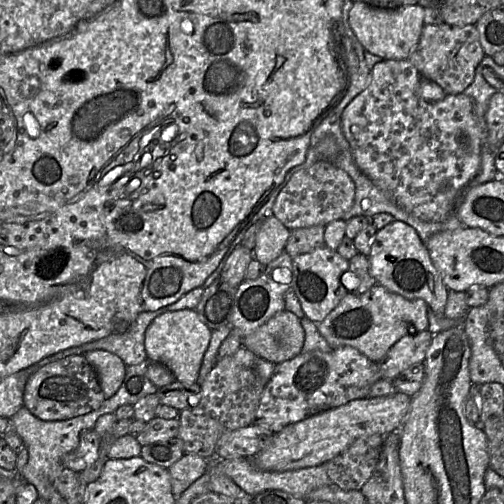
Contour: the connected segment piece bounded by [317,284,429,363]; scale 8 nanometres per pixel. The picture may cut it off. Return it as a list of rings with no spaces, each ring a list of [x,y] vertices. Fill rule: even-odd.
[[[375,284],[364,293],[349,292],[319,323],[318,331],[332,348],[351,346],[378,363],[403,336],[428,330],[428,306],[422,299],[407,299]]]

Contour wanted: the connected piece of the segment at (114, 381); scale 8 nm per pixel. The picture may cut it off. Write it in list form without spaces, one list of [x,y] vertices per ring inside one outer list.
[[[94,350],[84,354],[95,369],[106,399],[112,397],[122,385],[126,364],[115,354],[106,350]]]

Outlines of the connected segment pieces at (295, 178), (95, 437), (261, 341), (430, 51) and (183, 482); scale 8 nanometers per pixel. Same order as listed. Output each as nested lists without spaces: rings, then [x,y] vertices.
[[[316,161],[291,176],[276,196],[271,213],[289,230],[315,225],[325,226],[342,219],[352,207],[354,195],[354,182],[345,171],[331,162]]]
[[[94,430],[83,431],[78,447],[62,458],[64,468],[82,472],[93,465],[100,456],[101,437]]]
[[[290,311],[276,313],[266,323],[243,338],[243,345],[259,358],[274,364],[290,360],[302,352],[305,332],[300,318]]]
[[[447,23],[424,25],[417,47],[408,58],[422,78],[443,88],[447,95],[461,94],[474,80],[477,66],[485,56],[475,25],[454,26]]]
[[[185,453],[169,467],[171,489],[176,498],[208,470],[208,461],[196,454]]]

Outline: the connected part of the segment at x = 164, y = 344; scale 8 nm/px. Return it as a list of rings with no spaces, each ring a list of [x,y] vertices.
[[[194,309],[164,312],[157,316],[145,331],[147,358],[165,365],[176,380],[187,384],[196,383],[211,335],[212,330]]]

